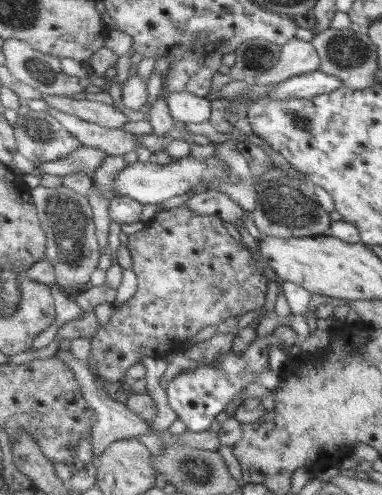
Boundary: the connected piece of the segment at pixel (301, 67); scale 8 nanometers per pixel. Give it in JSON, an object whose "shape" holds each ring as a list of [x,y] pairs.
{"shape":[[[297,38],[291,39],[280,47],[279,64],[275,68],[263,74],[259,74],[255,79],[248,79],[258,85],[279,83],[297,76],[298,73],[315,72],[320,70],[320,58],[315,47],[310,42],[303,42]]]}

